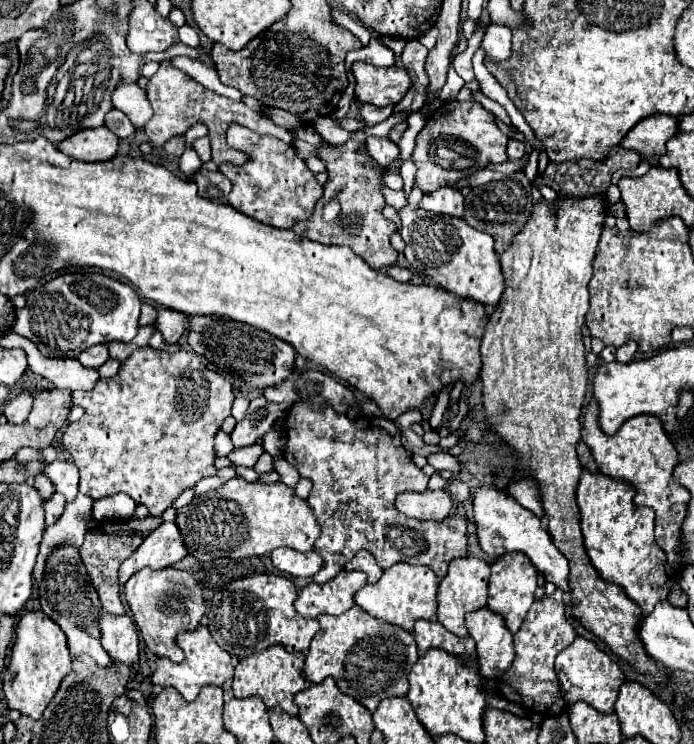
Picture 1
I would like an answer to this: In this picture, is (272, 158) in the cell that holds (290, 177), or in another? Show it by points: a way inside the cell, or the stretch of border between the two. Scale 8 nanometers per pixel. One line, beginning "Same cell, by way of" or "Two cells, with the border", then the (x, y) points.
Same cell, by way of (285, 167)

